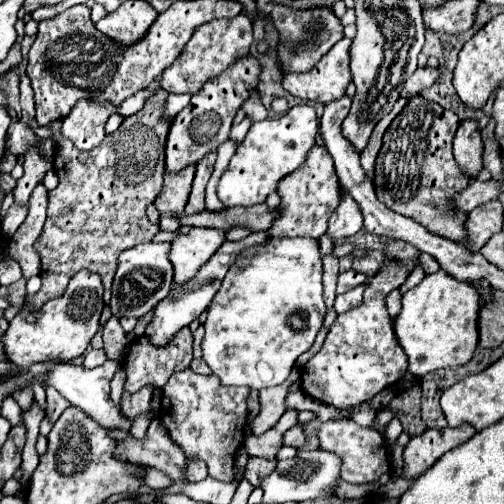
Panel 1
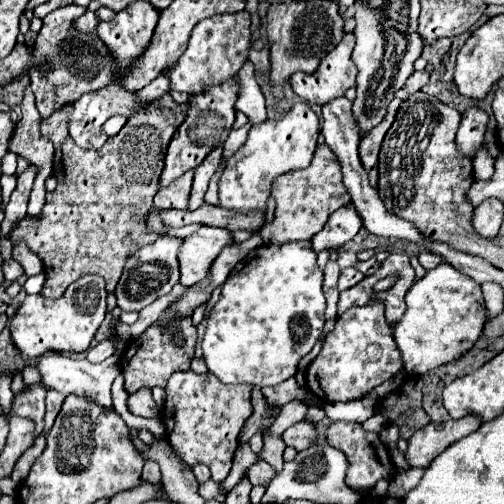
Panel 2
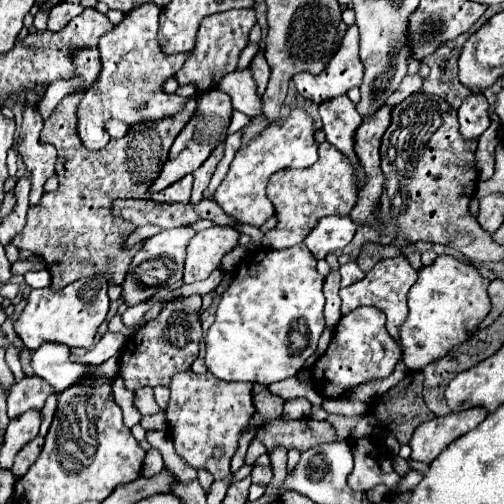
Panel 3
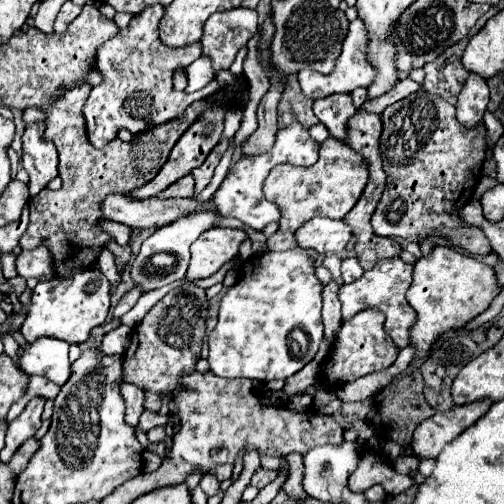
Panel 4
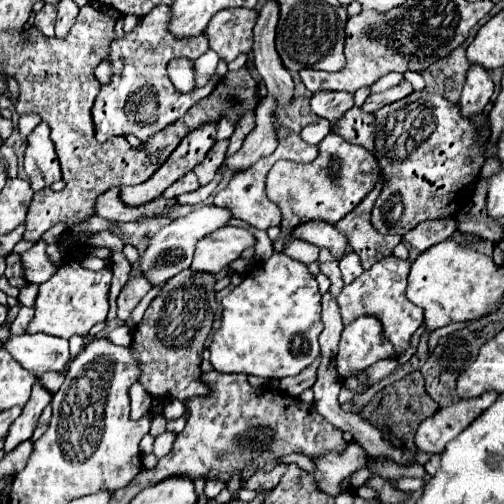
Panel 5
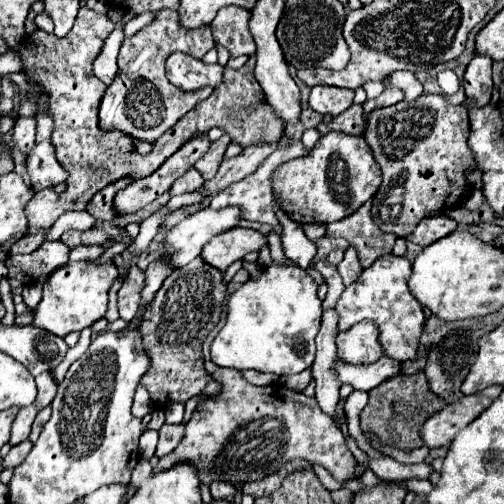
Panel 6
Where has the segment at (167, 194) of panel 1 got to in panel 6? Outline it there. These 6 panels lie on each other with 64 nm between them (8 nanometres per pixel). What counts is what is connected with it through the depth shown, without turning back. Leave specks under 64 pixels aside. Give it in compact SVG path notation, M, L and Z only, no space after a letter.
M190 168L184 176L180 176L180 178L172 184L170 194L172 194L172 196L176 196L176 194L194 192L194 190L198 190L202 184L204 184L204 178L200 176L200 172L198 172L196 168Z

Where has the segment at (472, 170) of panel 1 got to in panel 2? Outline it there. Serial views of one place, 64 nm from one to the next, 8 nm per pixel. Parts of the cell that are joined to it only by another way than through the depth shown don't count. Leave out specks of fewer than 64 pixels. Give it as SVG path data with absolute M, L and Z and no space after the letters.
M472 106L462 112L462 122L456 134L456 144L460 154L474 156L480 144L484 142L484 132L488 128L488 114L480 106Z

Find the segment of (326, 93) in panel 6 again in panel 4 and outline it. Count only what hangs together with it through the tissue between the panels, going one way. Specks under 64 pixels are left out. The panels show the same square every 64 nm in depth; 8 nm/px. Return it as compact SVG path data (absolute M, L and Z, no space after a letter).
M330 94L326 98L314 100L314 114L322 124L328 126L330 136L344 140L346 136L346 120L356 112L350 94Z

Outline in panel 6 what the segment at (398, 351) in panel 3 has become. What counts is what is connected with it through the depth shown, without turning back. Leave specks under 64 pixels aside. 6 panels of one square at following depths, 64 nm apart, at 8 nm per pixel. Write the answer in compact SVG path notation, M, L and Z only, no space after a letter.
M356 324L346 332L340 332L336 338L338 356L348 364L372 364L382 356L378 344L378 332L374 324Z

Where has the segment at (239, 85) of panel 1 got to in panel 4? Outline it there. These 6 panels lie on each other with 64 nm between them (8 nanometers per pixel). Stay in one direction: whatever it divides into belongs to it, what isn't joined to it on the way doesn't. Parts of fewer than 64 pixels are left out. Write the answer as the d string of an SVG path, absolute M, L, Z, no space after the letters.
M216 104L216 108L210 108L208 112L204 112L204 116L200 116L200 120L196 120L196 124L192 124L192 128L188 128L188 132L184 132L182 140L176 142L176 146L174 146L172 152L170 152L170 158L168 158L166 164L160 168L160 172L156 174L156 178L150 180L150 182L144 184L144 186L132 190L132 192L126 192L126 196L128 196L128 198L134 198L134 200L152 198L152 196L160 194L162 190L166 190L166 188L168 188L170 184L174 184L176 180L180 180L182 176L190 174L194 168L198 168L198 166L206 160L208 152L210 152L210 150L220 142L220 138L222 138L224 112L226 112L226 108L222 108L220 104Z

